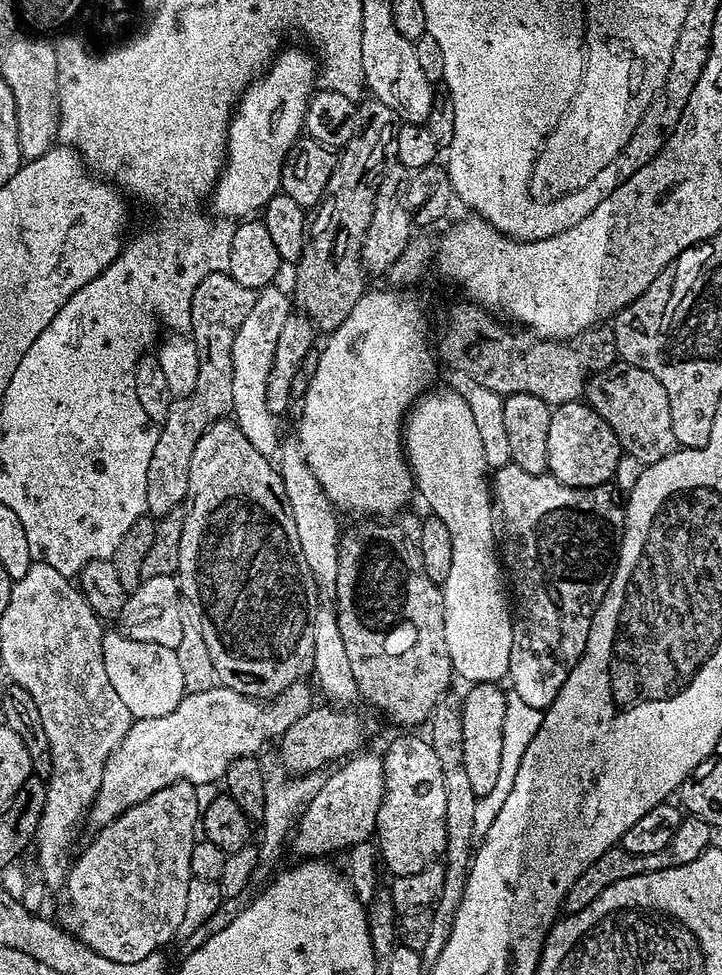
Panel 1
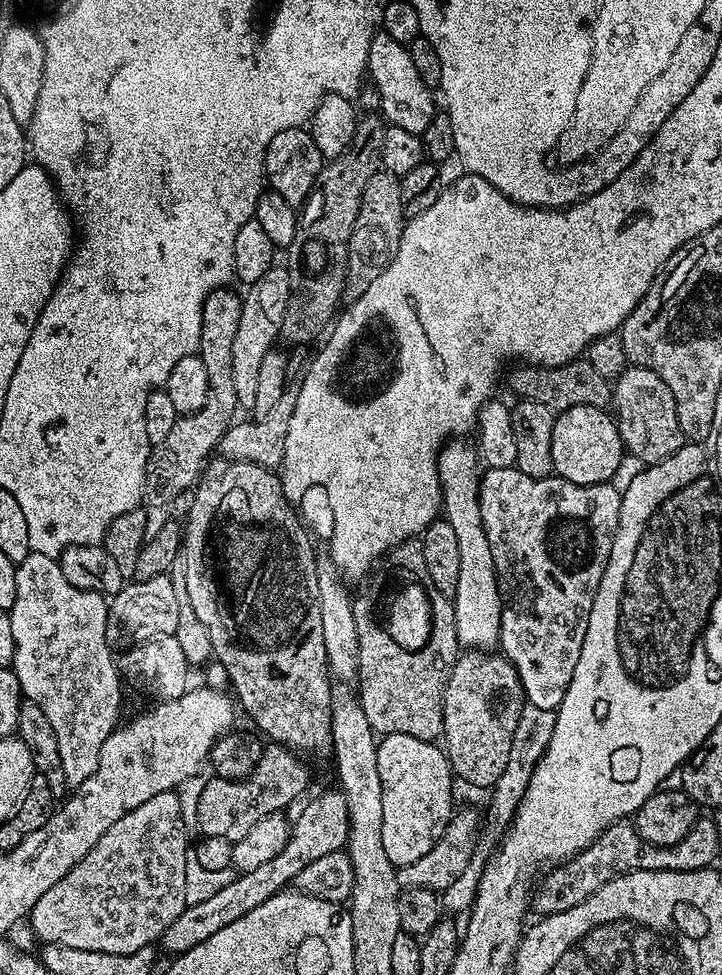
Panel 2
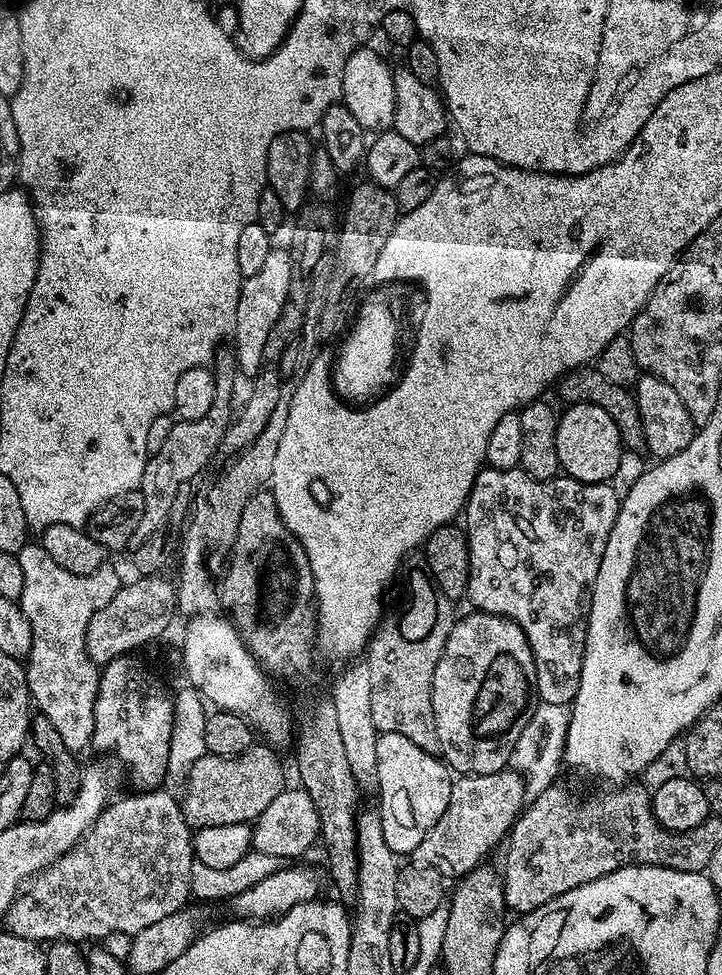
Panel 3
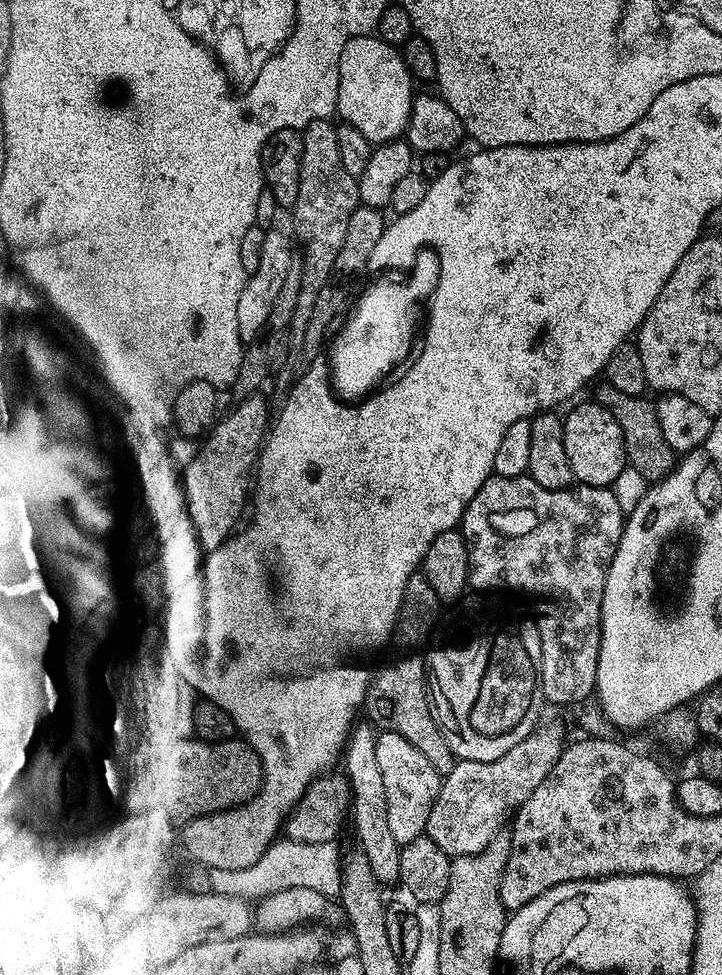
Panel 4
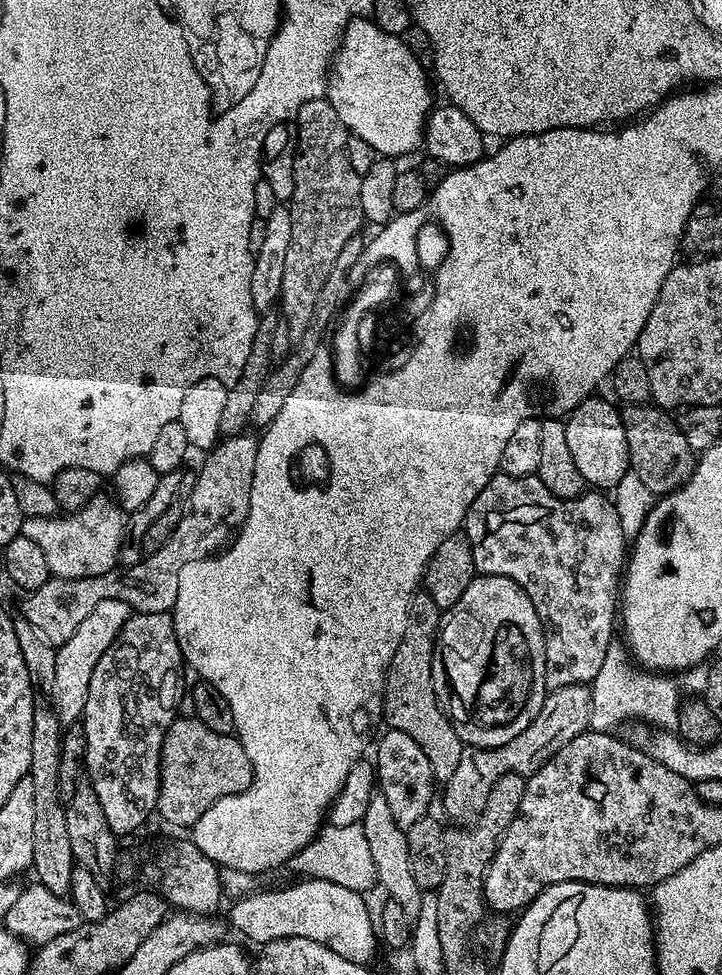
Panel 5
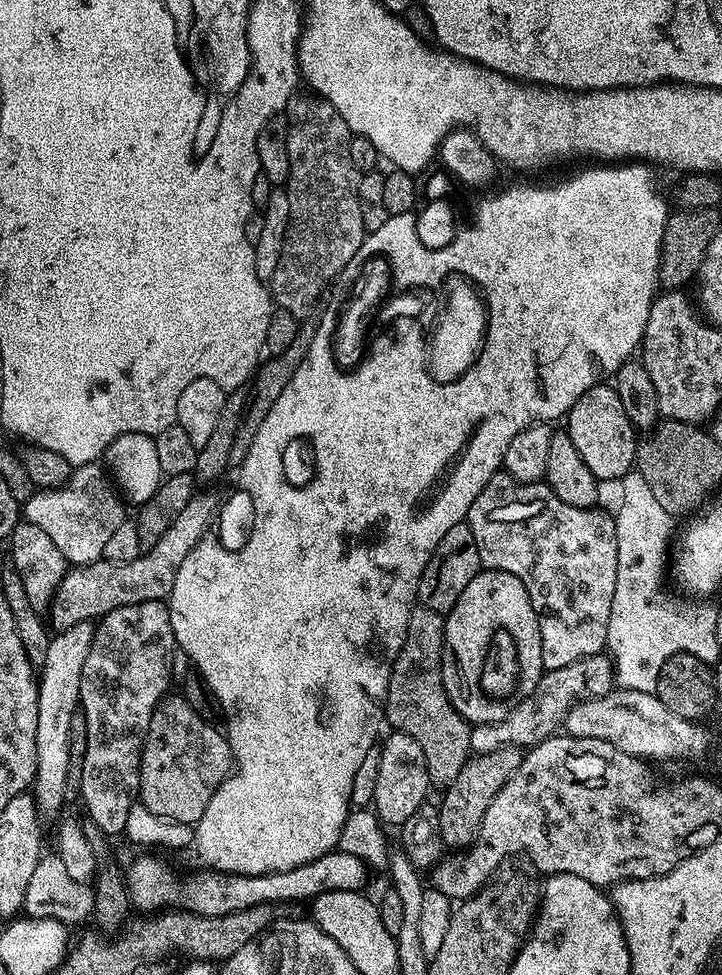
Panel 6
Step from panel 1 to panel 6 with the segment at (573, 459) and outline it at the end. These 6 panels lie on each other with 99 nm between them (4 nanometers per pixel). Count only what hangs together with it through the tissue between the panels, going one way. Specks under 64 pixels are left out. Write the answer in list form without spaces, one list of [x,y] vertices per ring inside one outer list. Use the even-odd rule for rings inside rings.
[[[601,382],[595,384],[574,406],[569,410],[566,417],[566,431],[568,437],[574,442],[574,450],[582,454],[582,462],[590,466],[590,474],[594,474],[597,481],[613,480],[619,482],[628,472],[633,471],[636,462],[636,446],[638,443],[637,429],[633,428],[630,418],[626,418],[626,410],[622,410],[622,398],[618,398],[615,387],[611,383]]]

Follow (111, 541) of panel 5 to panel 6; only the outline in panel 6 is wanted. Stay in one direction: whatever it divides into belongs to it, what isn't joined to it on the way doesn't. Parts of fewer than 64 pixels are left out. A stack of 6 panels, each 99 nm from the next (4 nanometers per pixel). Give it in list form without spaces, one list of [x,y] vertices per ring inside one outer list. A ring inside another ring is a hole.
[[[97,463],[77,465],[69,481],[57,489],[34,492],[25,500],[22,514],[27,523],[39,525],[69,565],[92,564],[103,557],[107,539],[128,518],[125,501],[107,471]]]

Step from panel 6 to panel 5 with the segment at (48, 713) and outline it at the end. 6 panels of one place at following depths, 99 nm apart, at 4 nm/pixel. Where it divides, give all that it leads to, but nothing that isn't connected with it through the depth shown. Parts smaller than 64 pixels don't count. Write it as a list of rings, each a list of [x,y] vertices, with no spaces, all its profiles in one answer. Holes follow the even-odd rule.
[[[98,602],[90,614],[74,630],[74,634],[65,644],[56,648],[57,662],[55,663],[54,680],[50,684],[52,699],[50,705],[57,715],[61,726],[77,723],[84,715],[86,698],[90,690],[90,676],[94,674],[94,666],[98,666],[98,660],[114,642],[114,638],[122,630],[122,626],[128,621],[130,610],[126,602]]]

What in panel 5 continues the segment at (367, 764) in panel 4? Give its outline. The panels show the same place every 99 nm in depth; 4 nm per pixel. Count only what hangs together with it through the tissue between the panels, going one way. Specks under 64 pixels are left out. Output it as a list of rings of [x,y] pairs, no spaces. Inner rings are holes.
[[[378,790],[370,798],[370,804],[360,825],[362,830],[366,830],[366,843],[374,861],[377,885],[388,891],[387,899],[402,905],[402,910],[406,910],[413,922],[419,920],[424,892],[418,886],[418,882],[414,882],[414,874],[410,870],[408,833],[398,826],[398,822],[394,822],[394,814],[386,803],[386,798]]]

